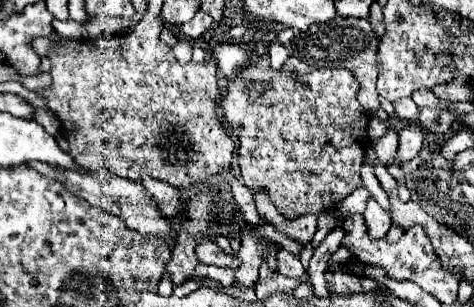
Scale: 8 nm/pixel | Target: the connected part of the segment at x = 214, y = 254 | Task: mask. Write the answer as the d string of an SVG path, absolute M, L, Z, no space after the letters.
M212 239L198 241L198 261L202 261L204 265L218 265L218 267L228 267L228 269L234 269L240 265L236 255L226 255L218 247L218 243L214 243Z

